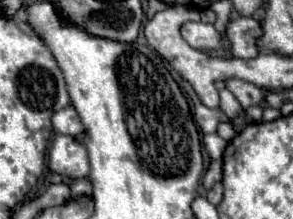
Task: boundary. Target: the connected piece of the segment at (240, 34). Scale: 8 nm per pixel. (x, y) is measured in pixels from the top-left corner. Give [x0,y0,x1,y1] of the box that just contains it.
[226,17,262,59]

